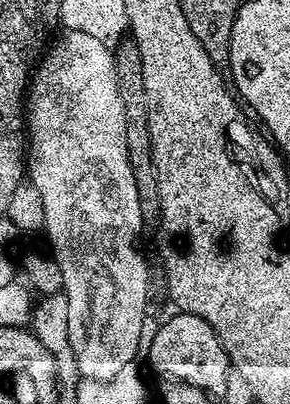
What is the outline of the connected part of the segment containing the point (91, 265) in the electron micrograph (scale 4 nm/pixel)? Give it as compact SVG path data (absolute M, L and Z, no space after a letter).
M66 30L63 38L45 51L44 57L37 63L28 83L28 93L24 99L24 129L28 135L28 180L40 192L44 199L44 235L50 241L49 253L54 264L63 273L61 293L68 300L68 336L72 340L74 359L78 365L78 373L83 379L95 378L107 382L123 373L126 366L138 354L138 345L142 342L142 325L146 322L146 297L150 294L150 266L146 258L134 245L138 242L138 233L142 230L144 213L140 192L137 191L136 178L129 163L128 145L125 140L124 107L117 91L115 51L105 42L96 40L96 36L88 36L88 32Z

